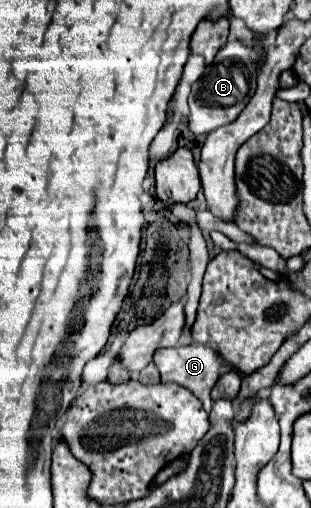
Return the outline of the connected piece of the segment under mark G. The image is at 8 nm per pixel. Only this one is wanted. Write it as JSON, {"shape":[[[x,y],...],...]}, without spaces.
{"shape":[[[189,344],[189,346],[179,346],[179,348],[163,348],[163,350],[155,352],[153,360],[161,372],[161,382],[175,382],[183,388],[189,388],[203,402],[203,408],[207,412],[211,410],[211,404],[213,404],[211,388],[223,374],[223,366],[225,366],[225,362],[221,360],[221,356],[217,354],[217,350],[213,346]]]}

